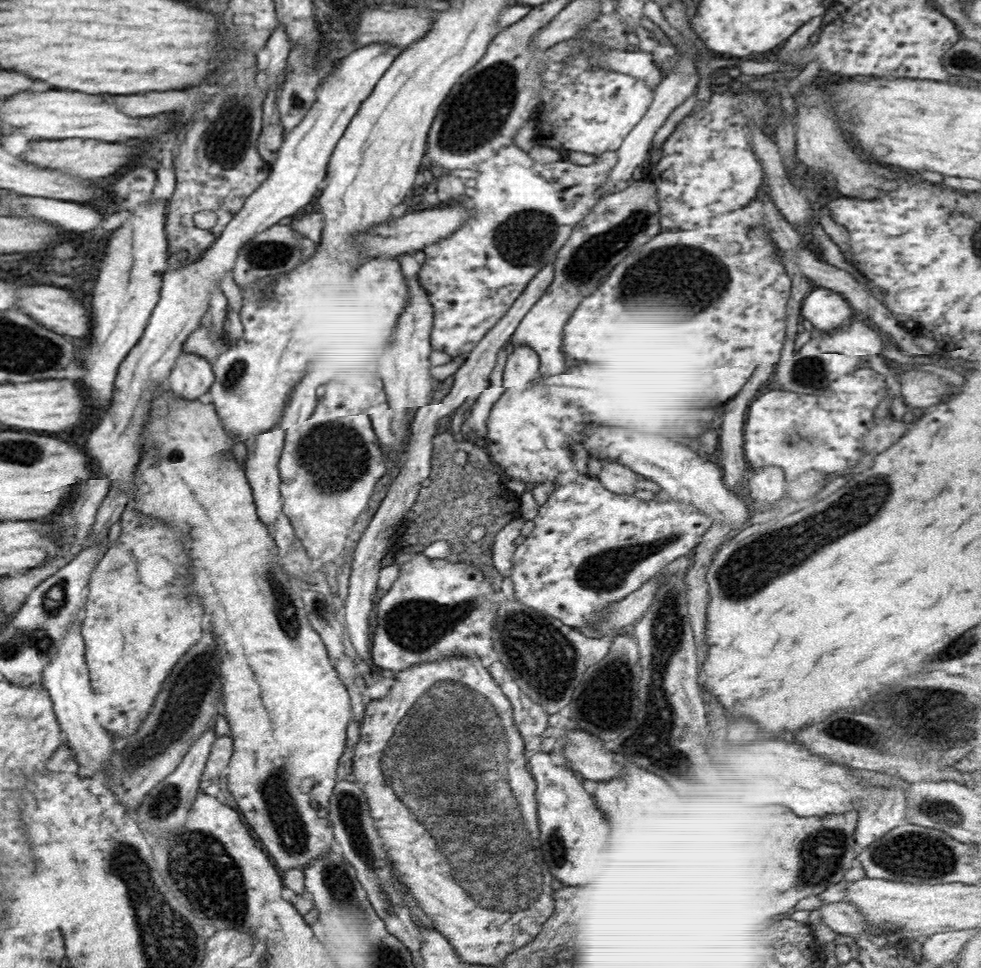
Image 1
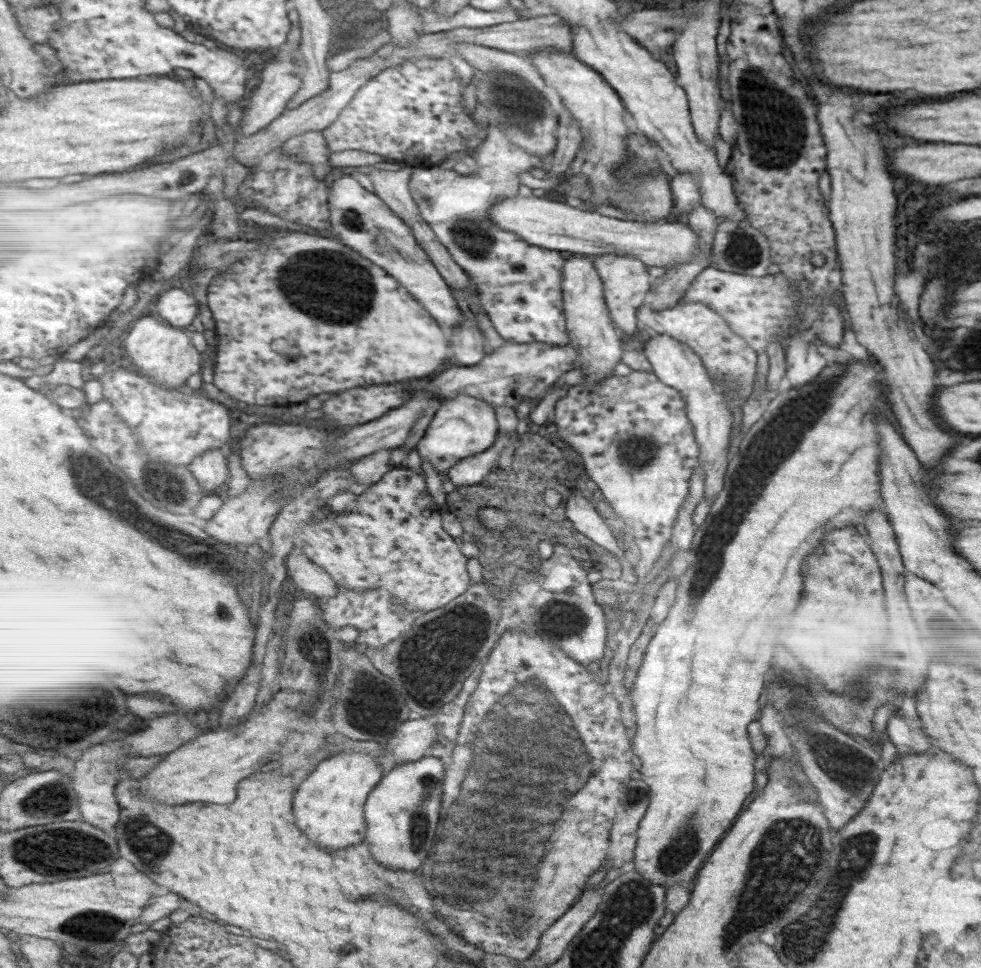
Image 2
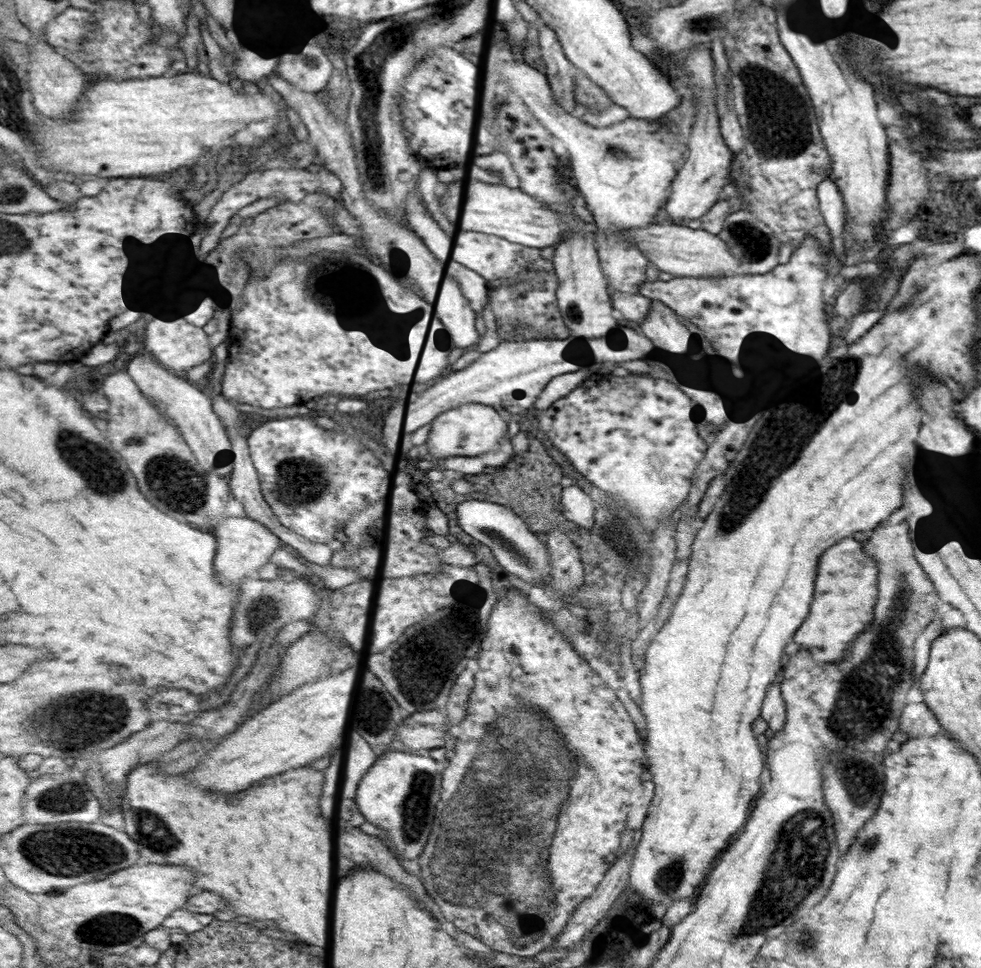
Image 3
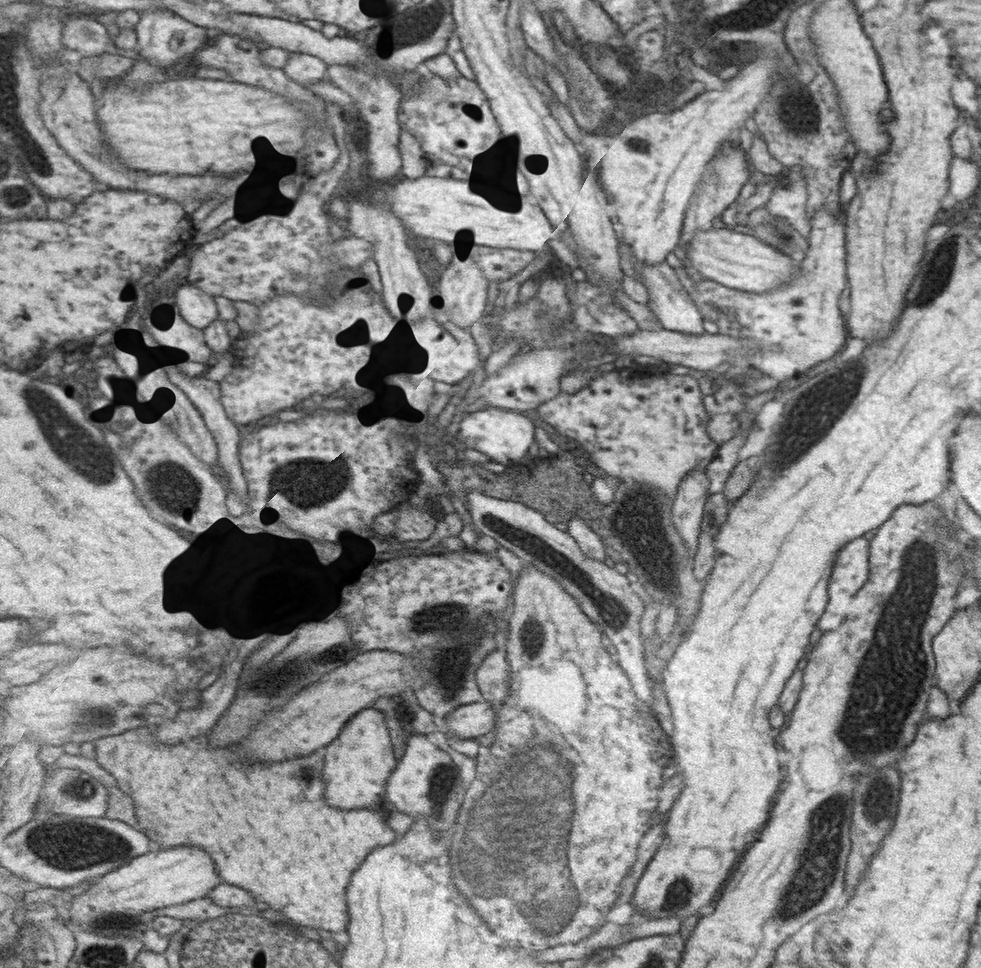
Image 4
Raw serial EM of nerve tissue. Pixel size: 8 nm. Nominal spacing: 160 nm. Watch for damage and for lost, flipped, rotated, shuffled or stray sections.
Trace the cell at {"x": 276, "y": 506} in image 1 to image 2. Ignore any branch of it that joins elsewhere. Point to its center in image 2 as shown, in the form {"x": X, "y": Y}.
{"x": 674, "y": 363}

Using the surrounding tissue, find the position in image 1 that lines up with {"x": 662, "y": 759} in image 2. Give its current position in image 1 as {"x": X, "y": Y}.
{"x": 308, "y": 761}

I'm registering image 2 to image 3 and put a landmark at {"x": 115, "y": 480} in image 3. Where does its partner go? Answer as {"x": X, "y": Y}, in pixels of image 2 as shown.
{"x": 111, "y": 479}

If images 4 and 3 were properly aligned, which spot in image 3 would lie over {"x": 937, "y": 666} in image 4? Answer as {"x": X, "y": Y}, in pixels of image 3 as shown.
{"x": 930, "y": 672}

